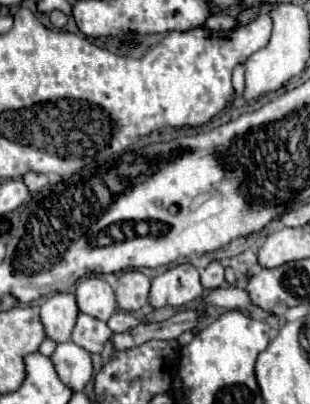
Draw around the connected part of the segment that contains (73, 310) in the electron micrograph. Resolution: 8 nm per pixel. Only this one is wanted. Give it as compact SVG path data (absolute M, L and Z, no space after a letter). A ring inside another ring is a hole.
M56 293L48 297L40 307L40 319L46 329L46 335L58 343L70 341L76 317L78 305L74 293Z

